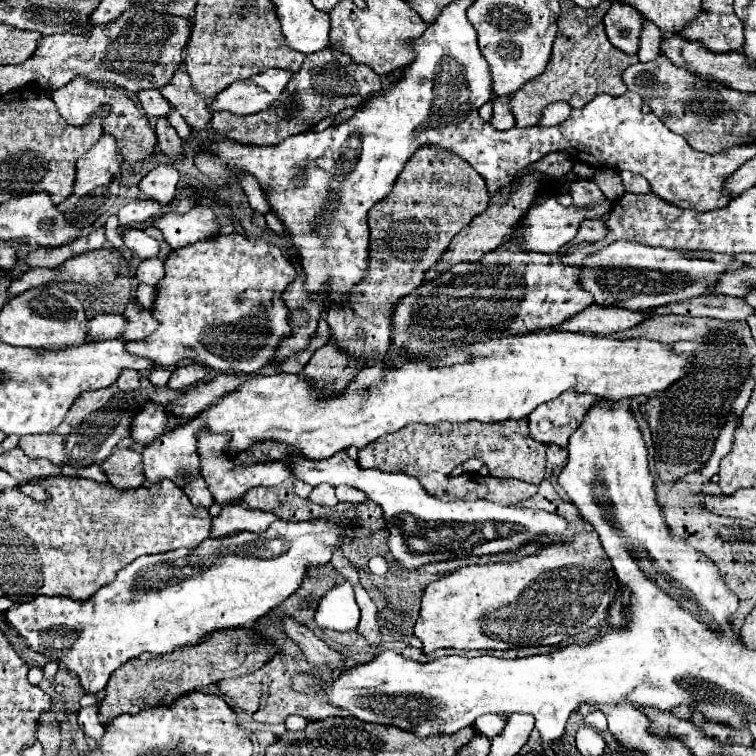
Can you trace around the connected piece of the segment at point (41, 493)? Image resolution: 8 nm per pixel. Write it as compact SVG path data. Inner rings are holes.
M39 483L21 485L21 491L23 491L27 497L31 497L31 499L35 499L35 501L39 501L39 503L45 503L45 501L49 499L49 493L47 493L45 487L39 485Z

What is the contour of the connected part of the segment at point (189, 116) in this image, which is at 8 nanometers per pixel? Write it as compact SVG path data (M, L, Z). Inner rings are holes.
M177 71L177 77L169 85L161 89L163 97L171 103L173 109L177 109L185 121L193 127L193 131L199 135L201 141L207 139L207 123L209 123L209 109L207 99L199 93L193 93L191 79L187 71Z

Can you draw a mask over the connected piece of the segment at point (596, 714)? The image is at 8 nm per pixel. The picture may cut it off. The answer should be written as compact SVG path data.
M591 711L591 713L587 715L585 721L587 721L589 727L593 727L593 729L599 731L599 733L607 729L607 719L605 719L605 715L603 715L601 711Z

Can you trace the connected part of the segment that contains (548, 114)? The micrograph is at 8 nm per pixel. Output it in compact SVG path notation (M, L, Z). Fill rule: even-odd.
M561 101L551 103L549 107L545 107L545 109L541 111L541 121L539 121L539 125L541 125L541 127L557 125L557 123L565 121L565 119L569 117L569 113L571 113L569 103L561 103Z

